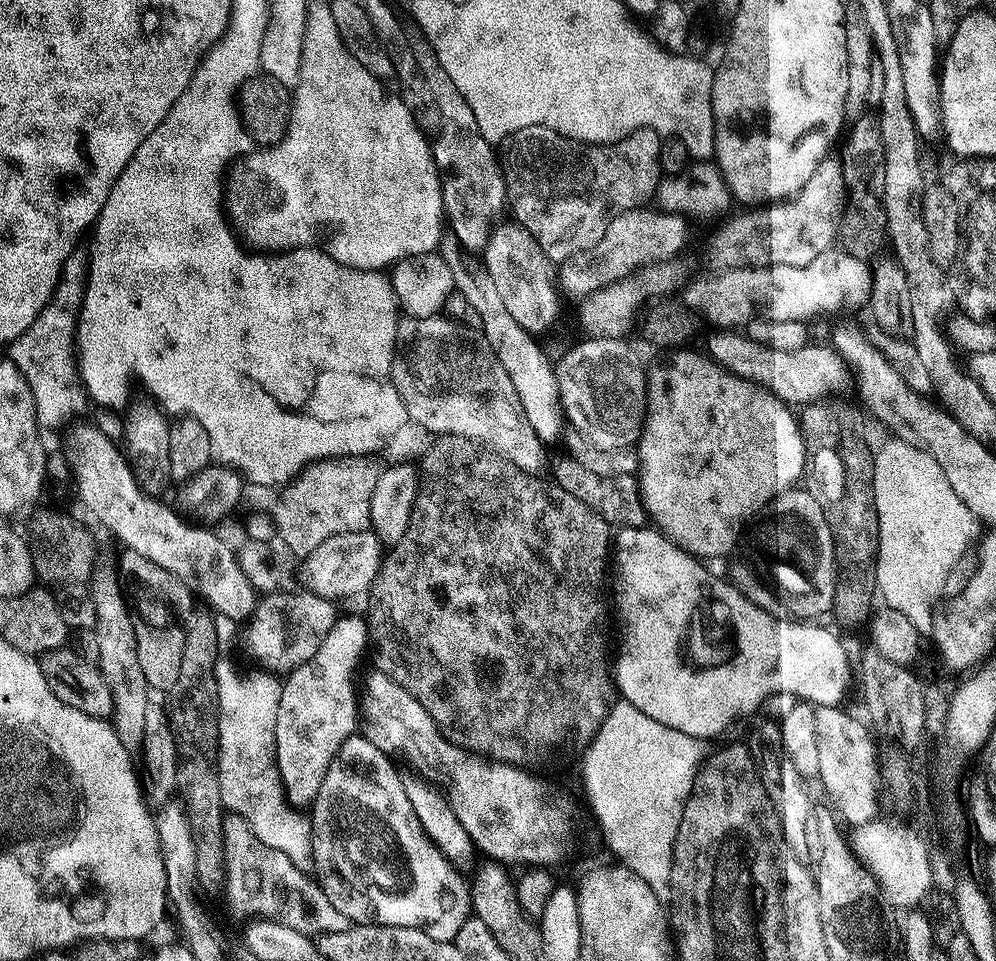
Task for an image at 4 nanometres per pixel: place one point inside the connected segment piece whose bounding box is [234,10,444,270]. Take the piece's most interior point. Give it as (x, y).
(356, 178)

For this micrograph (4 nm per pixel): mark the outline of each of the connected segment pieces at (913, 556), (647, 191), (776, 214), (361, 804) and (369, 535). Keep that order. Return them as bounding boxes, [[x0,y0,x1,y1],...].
[[872,438,978,630],[499,126,662,252],[765,158,846,268],[310,734,470,941],[306,531,386,602]]

